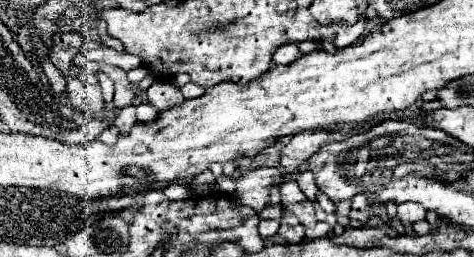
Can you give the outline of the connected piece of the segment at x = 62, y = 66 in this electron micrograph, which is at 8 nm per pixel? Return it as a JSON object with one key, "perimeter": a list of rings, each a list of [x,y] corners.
{"perimeter":[[[56,33],[52,37],[52,47],[50,47],[50,59],[52,63],[64,73],[70,73],[70,65],[72,65],[72,57],[76,55],[76,51],[82,45],[82,35],[80,33]]]}

